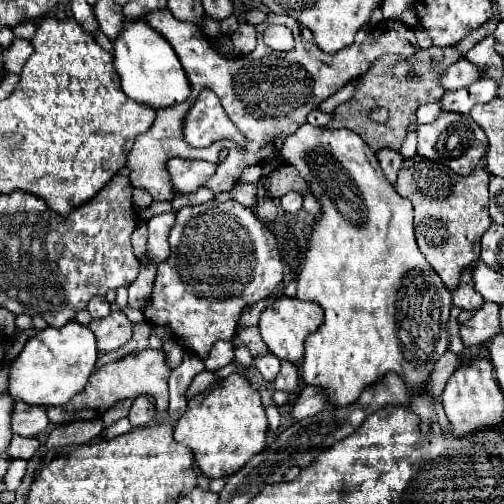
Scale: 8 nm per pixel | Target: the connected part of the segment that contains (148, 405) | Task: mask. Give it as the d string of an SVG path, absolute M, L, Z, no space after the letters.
M142 394L142 396L138 396L138 398L134 400L128 418L130 418L132 426L144 426L144 424L150 424L154 416L156 416L156 406L152 404L150 396Z

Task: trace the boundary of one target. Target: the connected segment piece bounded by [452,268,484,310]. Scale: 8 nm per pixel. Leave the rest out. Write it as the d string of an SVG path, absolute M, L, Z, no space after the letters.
M466 268L462 272L460 286L452 292L452 302L464 310L478 310L484 304L484 298L476 292L472 282L472 268Z

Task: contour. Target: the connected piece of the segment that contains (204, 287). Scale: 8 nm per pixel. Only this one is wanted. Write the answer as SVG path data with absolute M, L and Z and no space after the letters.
M210 200L204 204L180 208L176 212L176 224L170 232L170 250L170 258L158 266L150 308L144 310L144 316L150 324L168 324L178 344L196 352L200 358L208 356L214 342L232 340L242 310L270 296L284 276L274 234L254 216L248 206L242 206L236 200Z

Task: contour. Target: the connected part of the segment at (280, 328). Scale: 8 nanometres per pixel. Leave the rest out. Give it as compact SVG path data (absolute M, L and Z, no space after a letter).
M280 296L270 308L260 314L260 334L274 356L288 362L298 362L304 356L304 338L312 334L324 318L324 310L316 302L302 302L298 298Z

